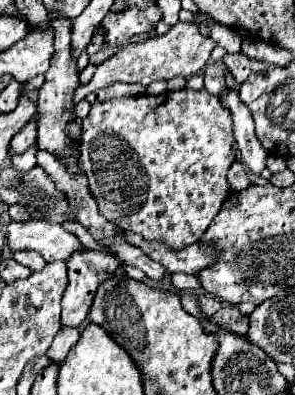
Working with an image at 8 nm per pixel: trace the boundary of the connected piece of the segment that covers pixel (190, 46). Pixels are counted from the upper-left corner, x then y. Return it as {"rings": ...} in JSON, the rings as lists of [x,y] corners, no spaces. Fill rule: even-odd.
{"rings":[[[177,22],[167,34],[163,36],[155,36],[145,40],[145,42],[137,42],[137,44],[127,44],[125,48],[121,48],[113,58],[109,58],[107,62],[99,64],[95,70],[95,76],[89,84],[81,84],[75,90],[75,102],[83,100],[89,92],[105,88],[113,82],[131,82],[131,84],[143,84],[149,86],[155,80],[171,80],[175,76],[193,76],[197,74],[209,60],[213,48],[217,46],[217,42],[211,38],[205,38],[199,34],[199,30],[193,24],[183,24]]]}

